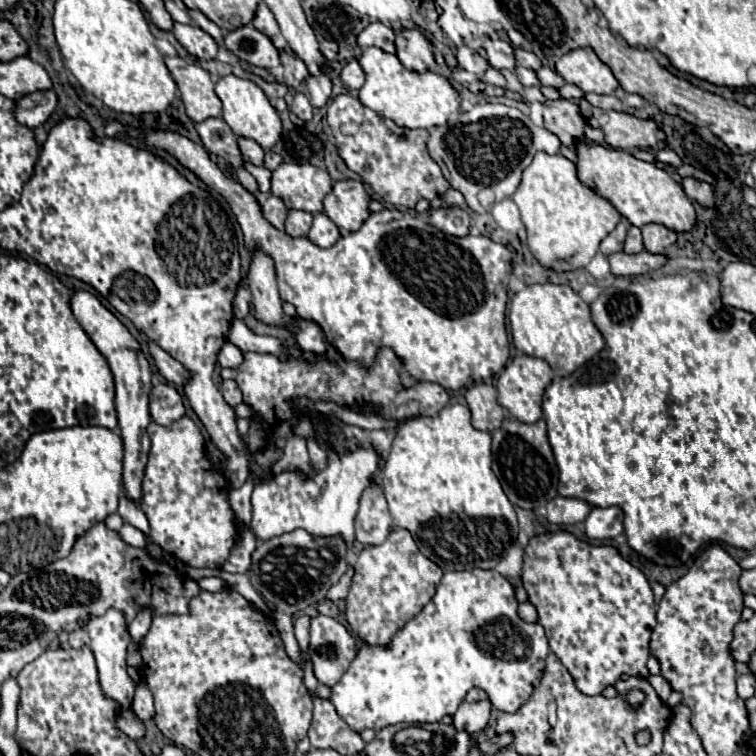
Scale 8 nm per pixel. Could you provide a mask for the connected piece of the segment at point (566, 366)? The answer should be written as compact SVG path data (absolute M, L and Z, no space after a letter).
M531 284L513 294L509 302L509 324L515 348L523 354L543 358L557 376L573 374L605 346L603 336L591 320L589 304L563 284Z

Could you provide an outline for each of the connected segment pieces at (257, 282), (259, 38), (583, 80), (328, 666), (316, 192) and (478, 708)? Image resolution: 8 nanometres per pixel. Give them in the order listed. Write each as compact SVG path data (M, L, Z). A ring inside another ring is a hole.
M261 248L253 250L247 278L253 292L253 312L257 320L265 324L283 324L289 328L289 332L295 332L295 322L287 320L281 308L283 302L275 286L277 280L275 280L273 258L267 256Z
M245 24L227 32L223 42L225 42L225 48L231 54L235 54L241 62L247 62L259 68L275 68L281 64L279 52L273 46L273 42L251 24Z
M577 48L561 56L555 70L565 82L579 86L583 92L613 94L619 88L617 78L591 48Z
M317 616L311 620L309 658L315 678L325 686L335 686L347 672L357 652L355 636L335 618Z
M281 162L271 172L271 192L279 196L287 210L305 210L317 214L323 210L323 198L331 192L333 180L327 170L311 164Z
M479 700L479 702L463 702L459 706L459 710L455 712L455 720L453 726L457 730L467 730L469 734L481 732L491 716L491 702L489 700Z

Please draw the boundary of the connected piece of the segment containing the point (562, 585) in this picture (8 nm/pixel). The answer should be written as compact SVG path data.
M555 532L555 534L543 534L543 536L535 536L531 538L531 542L527 544L525 548L525 558L523 558L523 586L529 594L529 602L537 608L539 612L539 624L545 628L545 634L547 634L547 640L549 640L549 648L559 656L559 660L567 666L569 674L573 676L577 688L583 692L583 694L589 694L589 696L595 696L595 694L601 694L607 686L615 684L619 680L621 674L629 674L629 676L641 676L641 678L647 678L649 676L649 670L647 670L647 658L649 658L649 640L651 640L651 632L653 628L657 626L657 620L655 620L655 612L657 612L657 606L655 606L655 600L653 600L653 594L651 594L651 588L649 588L649 582L647 578L643 576L641 570L637 570L635 566L631 566L627 560L623 560L623 556L613 548L613 546L591 546L587 542L581 542L577 540L573 534L569 532Z

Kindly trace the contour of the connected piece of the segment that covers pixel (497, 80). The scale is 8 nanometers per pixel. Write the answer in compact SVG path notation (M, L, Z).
M487 68L483 74L483 82L485 84L493 84L493 86L505 86L505 78L495 70L495 68Z

